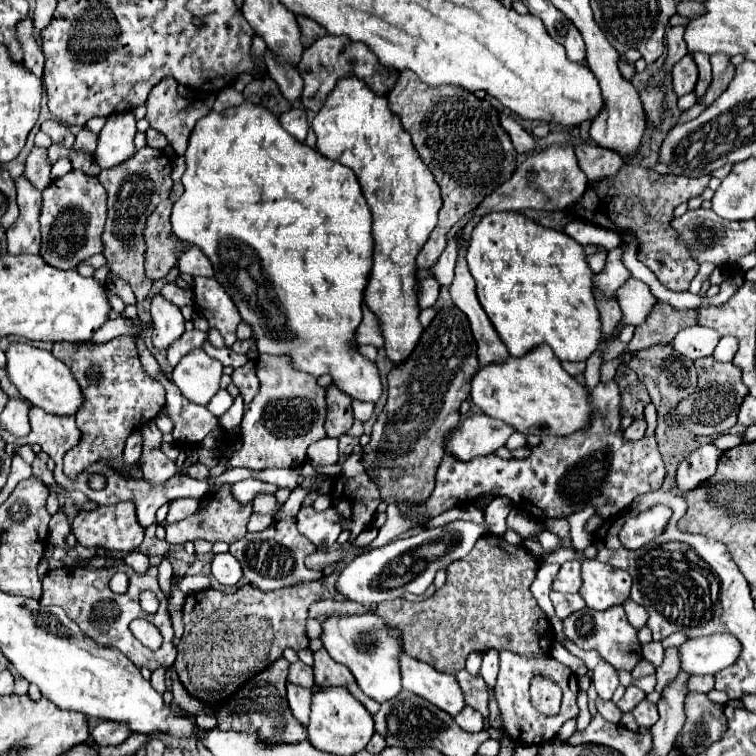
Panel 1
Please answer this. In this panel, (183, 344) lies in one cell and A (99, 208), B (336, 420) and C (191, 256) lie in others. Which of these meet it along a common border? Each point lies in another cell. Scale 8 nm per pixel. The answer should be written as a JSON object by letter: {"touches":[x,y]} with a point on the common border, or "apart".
{"A":"apart","B":"apart","C":"apart"}

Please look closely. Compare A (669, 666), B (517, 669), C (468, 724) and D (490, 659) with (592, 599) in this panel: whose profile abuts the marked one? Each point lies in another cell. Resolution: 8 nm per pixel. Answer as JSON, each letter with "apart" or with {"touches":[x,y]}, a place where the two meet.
{"A":"apart","B":"apart","C":"apart","D":"apart"}

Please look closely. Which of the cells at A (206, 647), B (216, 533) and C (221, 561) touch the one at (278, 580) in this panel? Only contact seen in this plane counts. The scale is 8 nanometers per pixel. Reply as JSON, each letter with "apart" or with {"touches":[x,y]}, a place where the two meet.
{"A":{"touches":[283,587]},"B":{"touches":[239,539]},"C":{"touches":[238,562]}}

